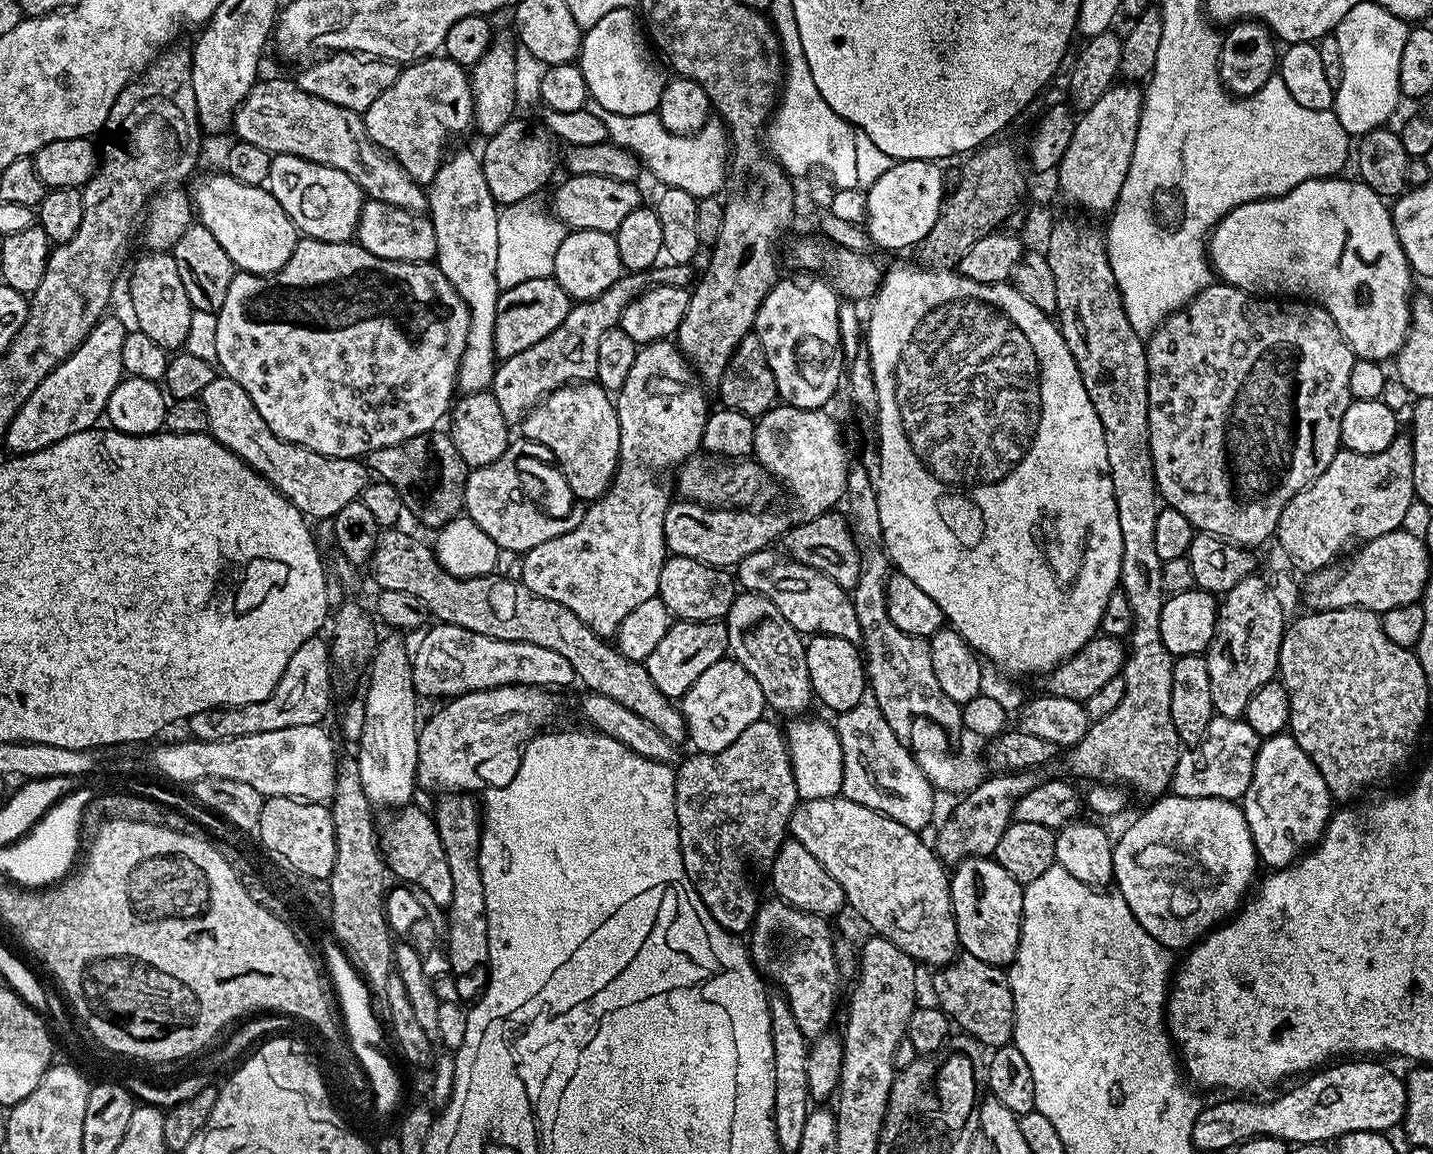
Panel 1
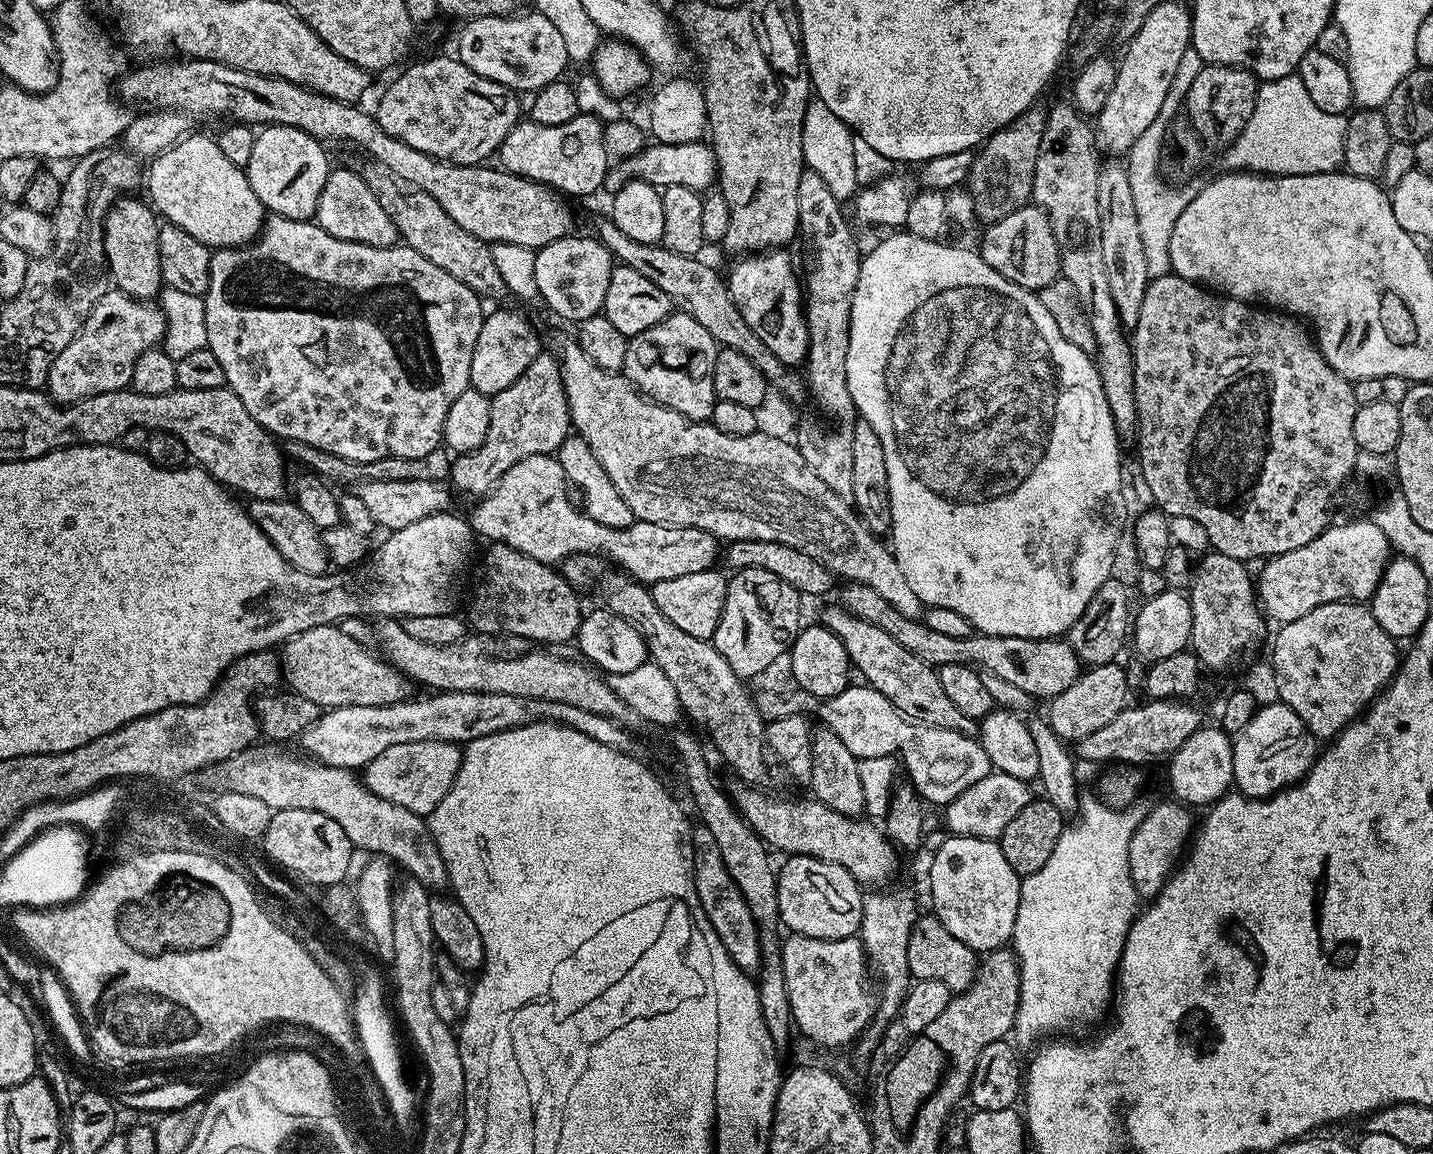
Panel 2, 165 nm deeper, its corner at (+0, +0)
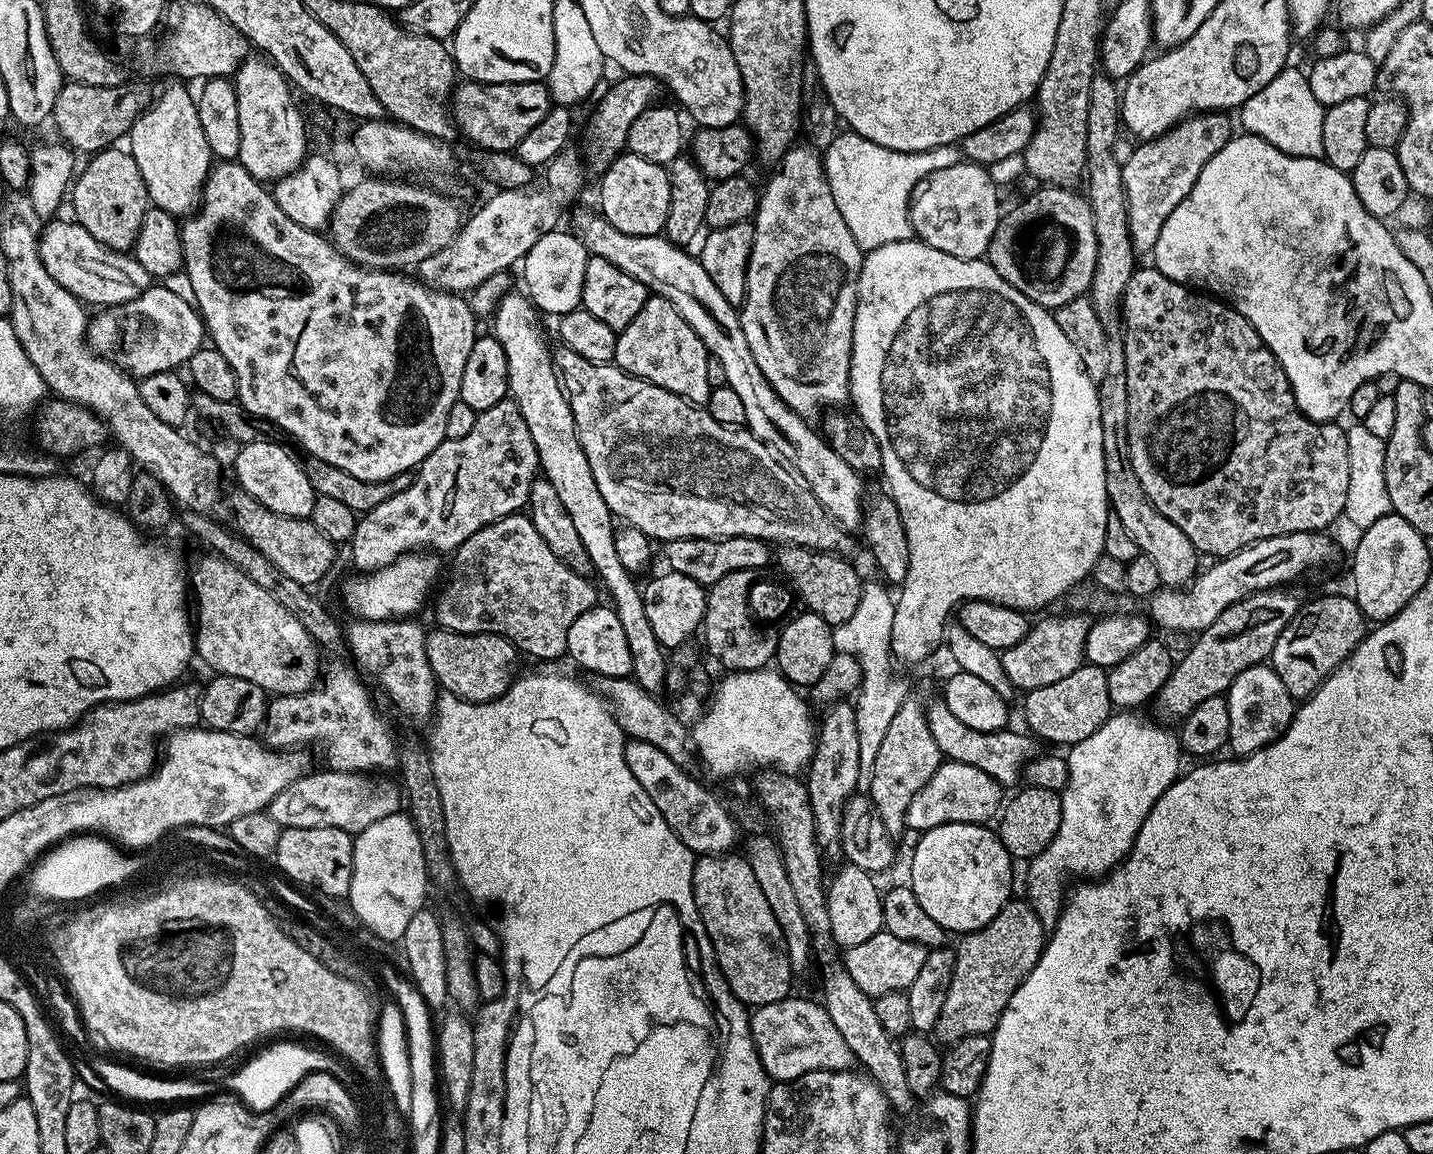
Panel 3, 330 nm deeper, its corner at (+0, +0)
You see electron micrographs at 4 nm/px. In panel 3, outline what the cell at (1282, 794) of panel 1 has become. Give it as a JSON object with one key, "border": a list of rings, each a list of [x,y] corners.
{"border":[[[1267,663],[1255,664],[1238,678],[1228,688],[1226,693],[1228,709],[1230,710],[1230,734],[1227,747],[1233,748],[1237,757],[1243,758],[1262,750],[1268,744],[1273,744],[1281,732],[1290,726],[1292,717],[1296,714],[1297,705],[1294,698],[1282,686],[1282,678]]]}

